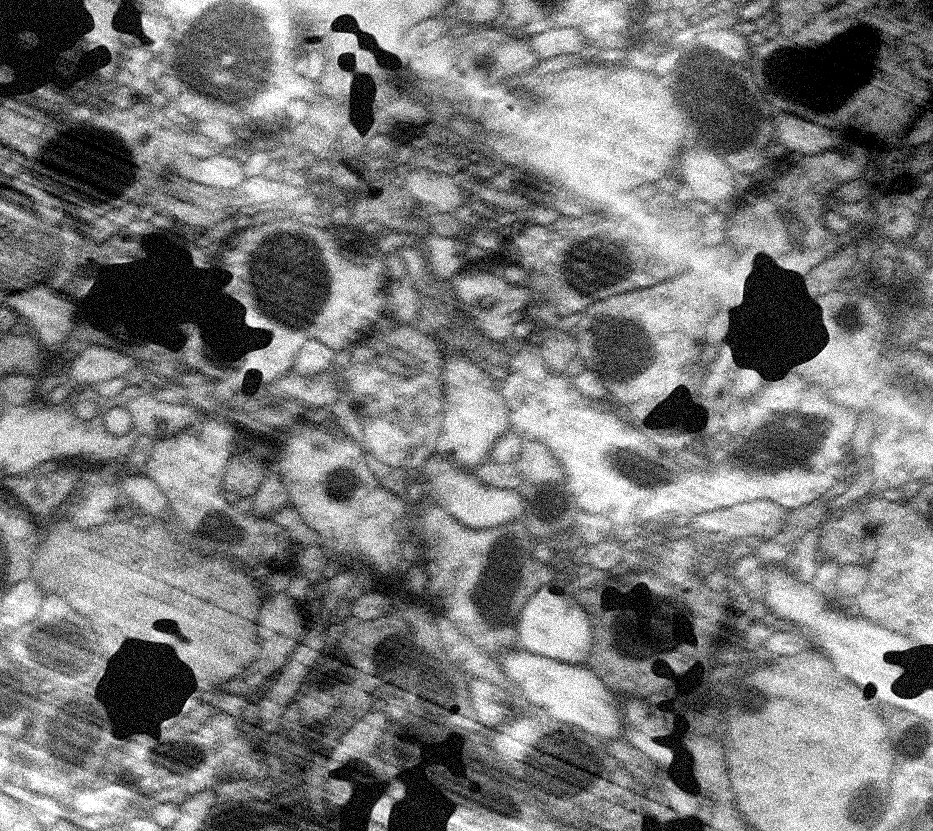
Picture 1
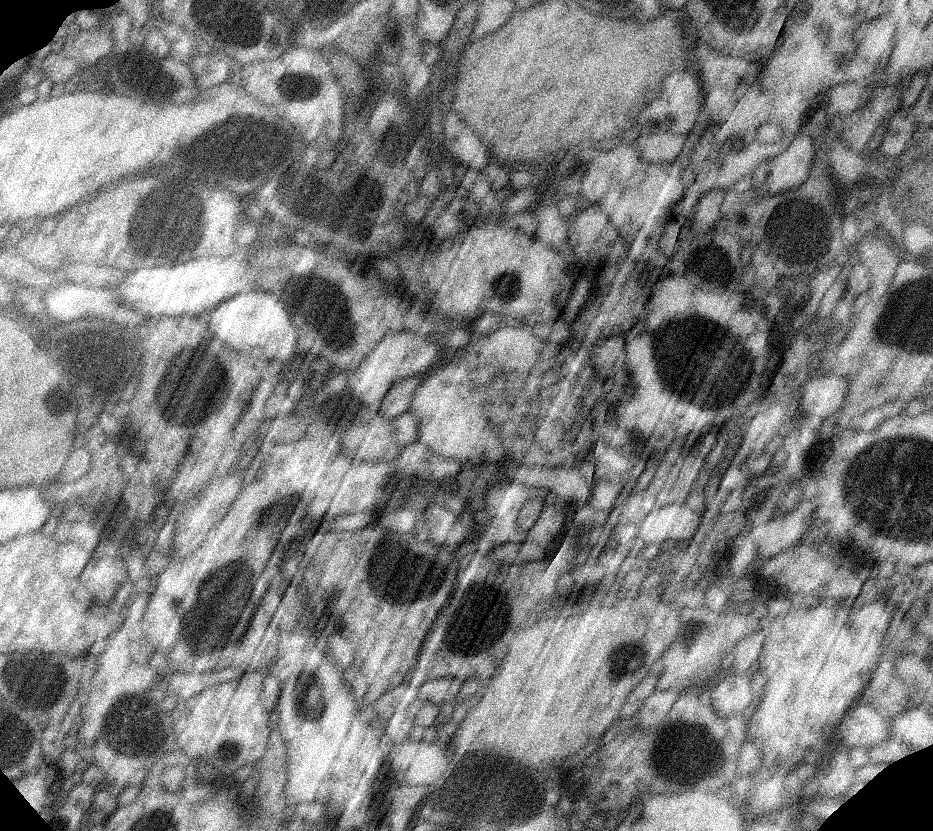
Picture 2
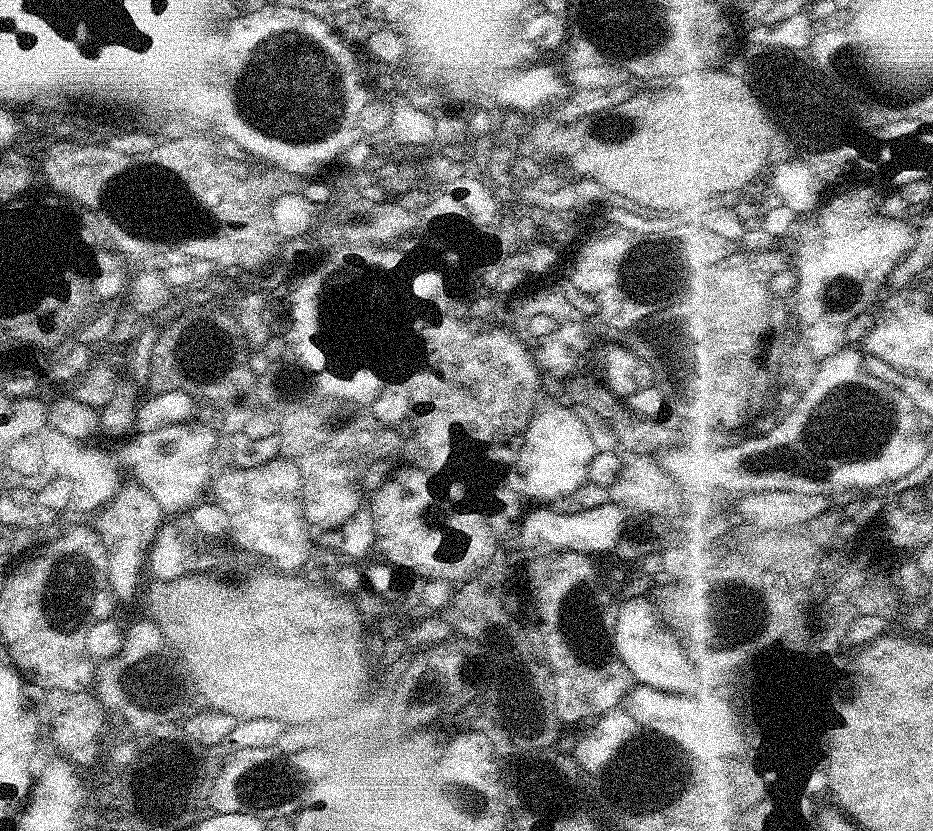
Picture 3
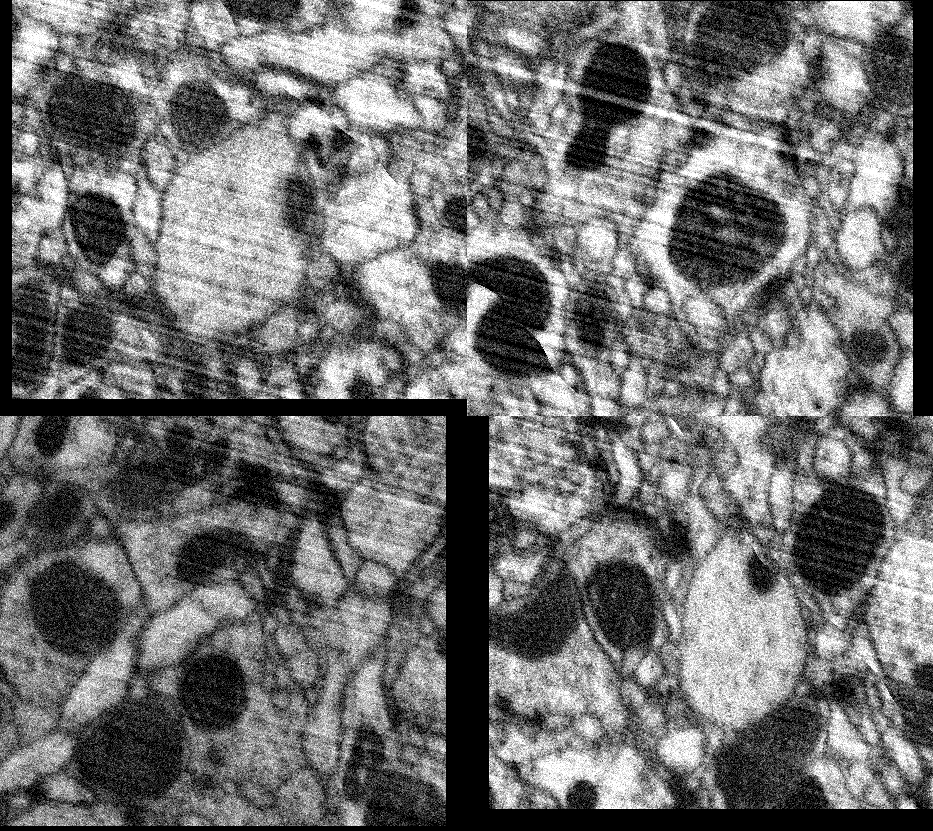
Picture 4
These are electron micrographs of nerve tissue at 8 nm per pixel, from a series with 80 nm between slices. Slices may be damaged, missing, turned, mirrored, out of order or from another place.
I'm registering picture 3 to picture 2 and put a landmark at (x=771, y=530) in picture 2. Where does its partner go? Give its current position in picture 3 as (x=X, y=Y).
(x=415, y=136)

